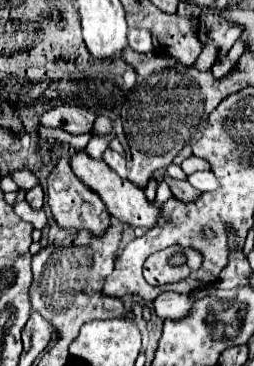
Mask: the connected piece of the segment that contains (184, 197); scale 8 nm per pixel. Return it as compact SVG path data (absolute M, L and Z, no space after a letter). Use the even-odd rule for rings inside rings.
M164 177L164 181L168 183L168 187L172 189L172 193L174 193L174 197L176 199L180 199L180 201L196 201L202 193L198 193L198 189L194 189L190 183L186 183L186 181L176 181L176 179L172 179L172 177Z

